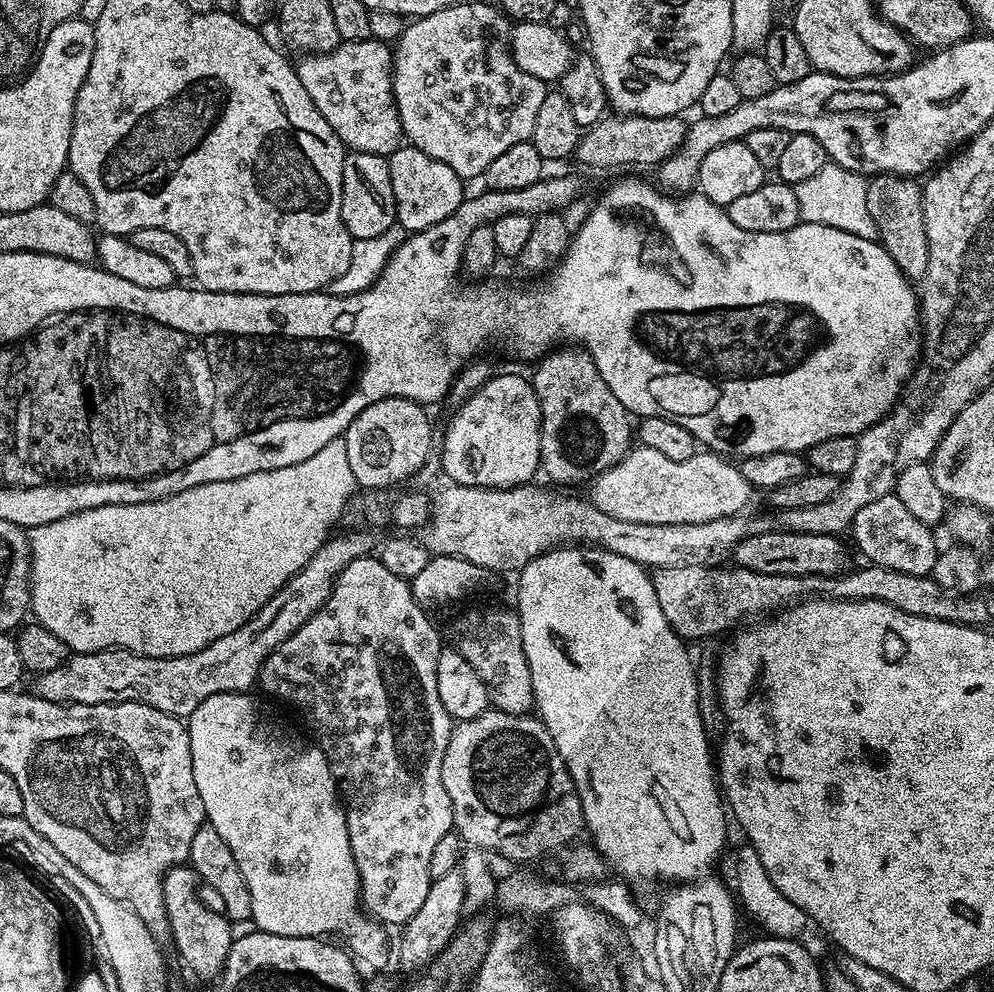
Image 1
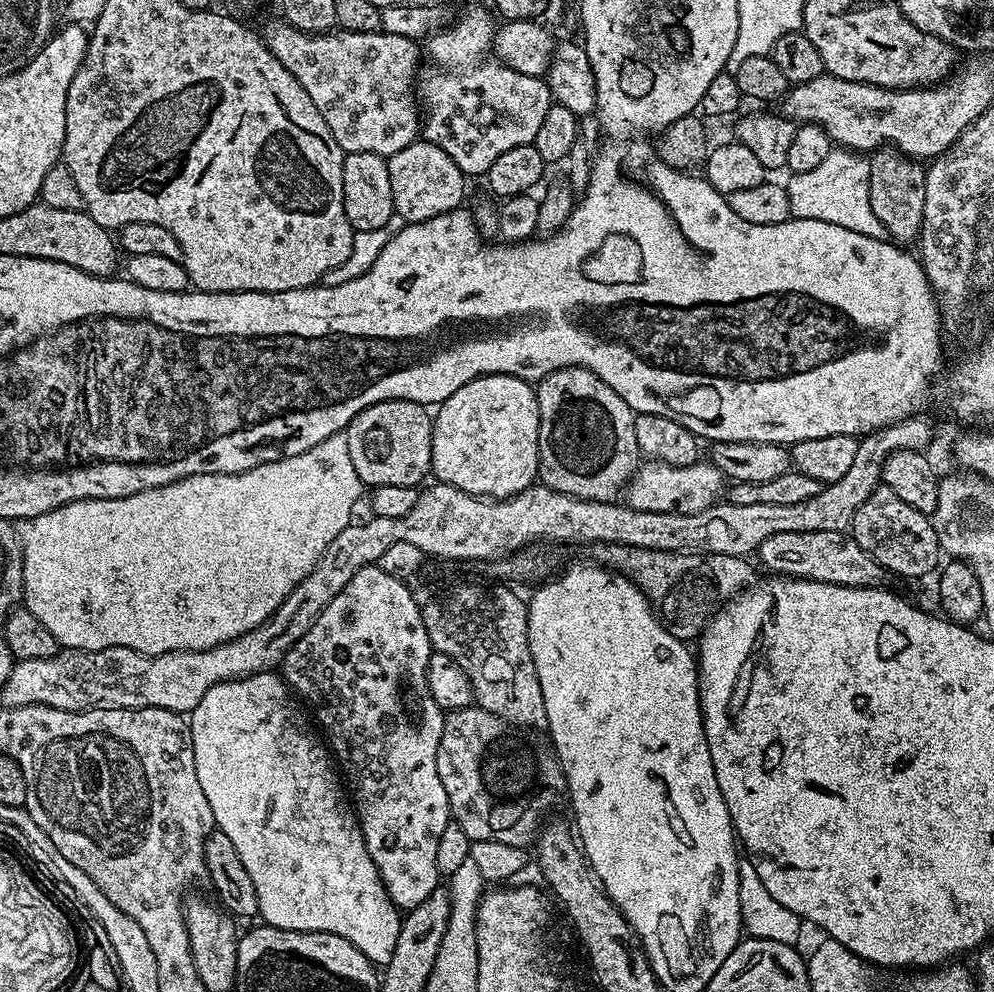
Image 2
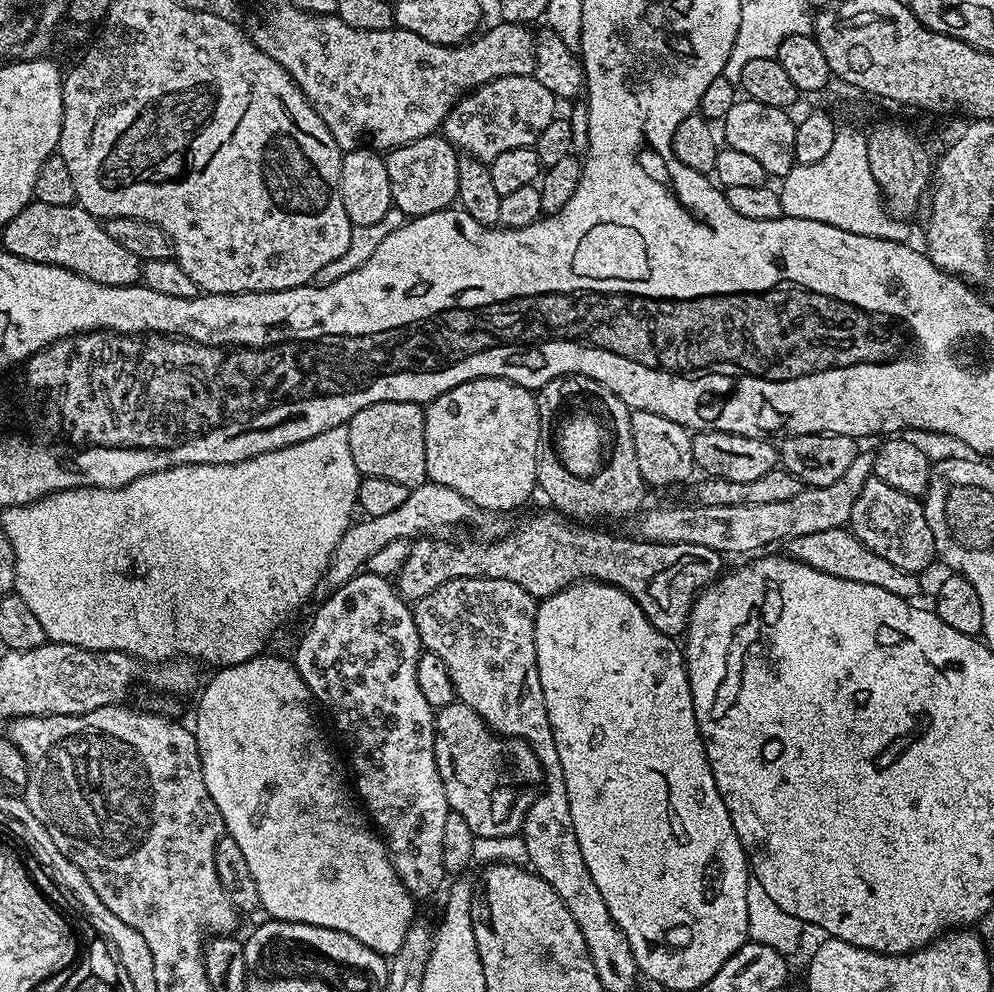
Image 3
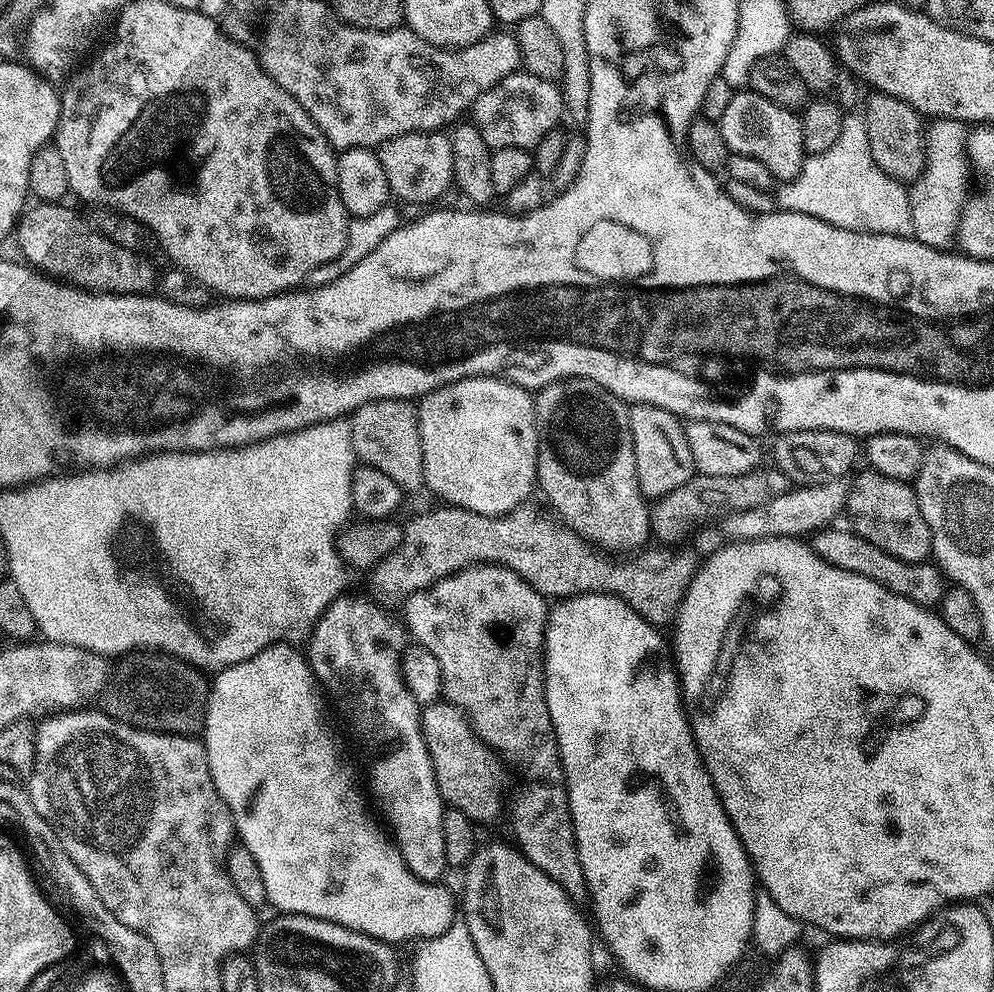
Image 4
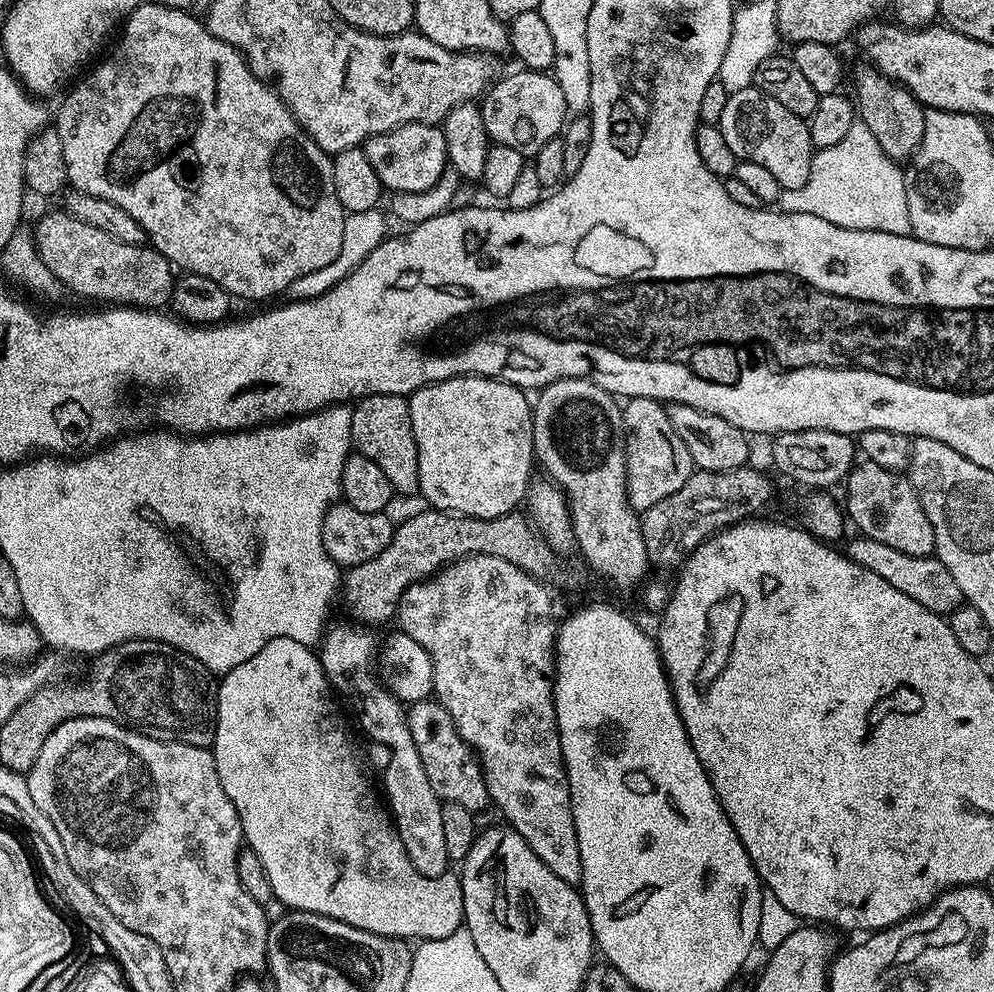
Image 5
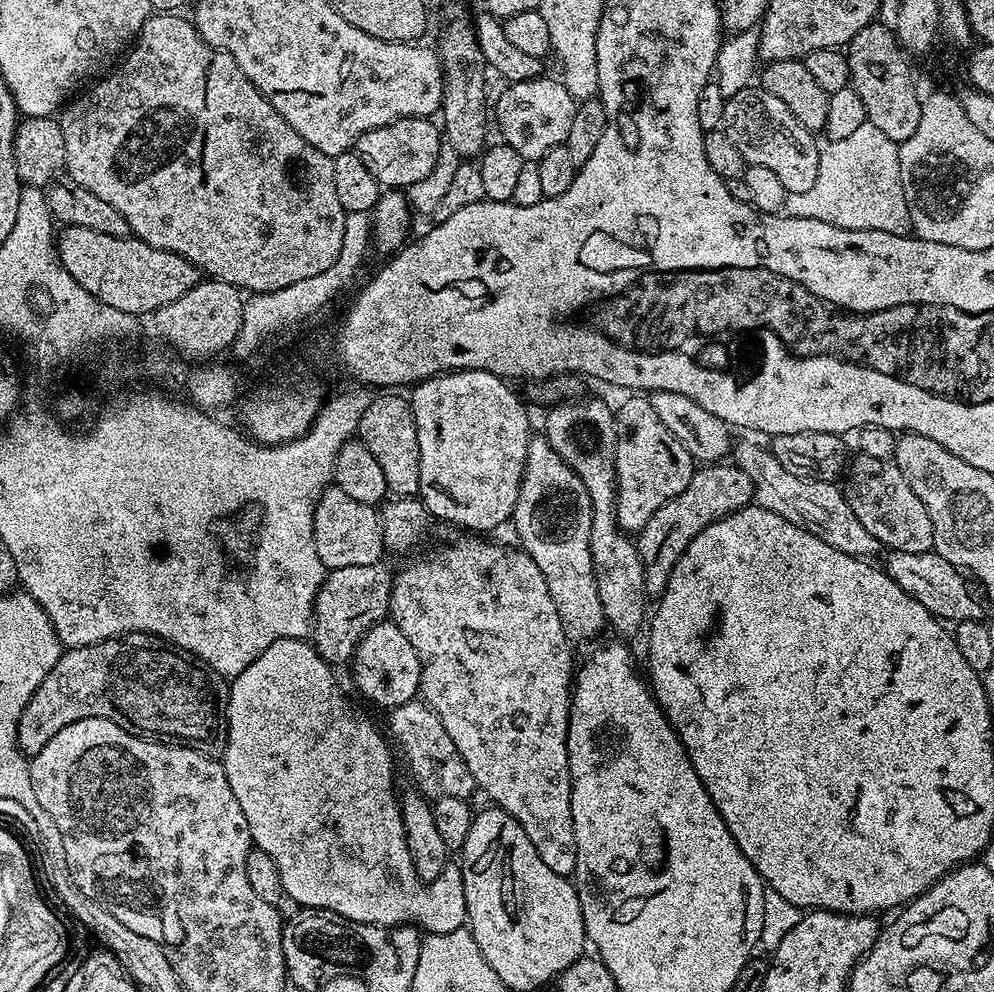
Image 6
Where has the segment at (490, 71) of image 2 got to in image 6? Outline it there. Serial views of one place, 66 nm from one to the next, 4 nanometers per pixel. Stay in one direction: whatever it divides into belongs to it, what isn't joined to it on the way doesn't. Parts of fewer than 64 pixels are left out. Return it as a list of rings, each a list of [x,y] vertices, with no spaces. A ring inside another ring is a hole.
[[[546,75],[535,79],[509,83],[505,92],[494,100],[494,124],[500,127],[503,143],[514,146],[526,162],[541,160],[554,146],[564,144],[574,123],[578,101],[559,79],[547,80]]]

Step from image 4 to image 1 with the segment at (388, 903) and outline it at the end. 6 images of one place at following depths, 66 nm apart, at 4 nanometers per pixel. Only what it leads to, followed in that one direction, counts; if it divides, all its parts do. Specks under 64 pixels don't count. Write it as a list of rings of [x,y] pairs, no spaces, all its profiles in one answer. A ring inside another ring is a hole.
[[[223,692],[214,694],[198,706],[186,717],[186,727],[190,738],[190,758],[194,766],[194,783],[198,785],[198,794],[202,794],[202,806],[207,823],[222,834],[222,842],[230,846],[230,854],[234,854],[234,862],[238,862],[238,870],[242,870],[242,878],[246,878],[246,886],[250,890],[250,910],[252,911],[251,923],[259,931],[270,934],[282,934],[283,936],[319,936],[321,938],[331,937],[331,932],[337,932],[339,939],[346,945],[347,951],[365,969],[384,968],[390,960],[390,944],[388,948],[388,936],[385,925],[379,920],[373,920],[362,907],[360,898],[360,875],[354,862],[354,854],[350,846],[350,834],[348,833],[348,813],[344,811],[342,797],[338,791],[336,779],[324,757],[324,751],[316,747],[315,743],[303,744],[292,736],[279,736],[272,732],[272,728],[260,717],[260,708],[256,700],[248,692]]]

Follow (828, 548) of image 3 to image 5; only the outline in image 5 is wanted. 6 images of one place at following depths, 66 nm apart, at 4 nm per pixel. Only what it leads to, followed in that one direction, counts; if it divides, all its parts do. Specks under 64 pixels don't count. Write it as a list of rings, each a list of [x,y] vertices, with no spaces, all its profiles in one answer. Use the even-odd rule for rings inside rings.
[[[857,535],[856,540],[852,540],[846,547],[846,554],[858,566],[866,566],[866,570],[874,570],[878,578],[886,578],[894,590],[902,590],[914,602],[919,602],[926,606],[926,610],[947,614],[960,607],[962,597],[958,590],[958,582],[950,575],[950,570],[941,560],[937,560],[935,555],[911,556],[902,554],[902,550],[894,550],[894,546],[882,546],[882,542],[874,542],[869,536]]]

